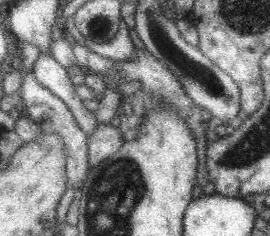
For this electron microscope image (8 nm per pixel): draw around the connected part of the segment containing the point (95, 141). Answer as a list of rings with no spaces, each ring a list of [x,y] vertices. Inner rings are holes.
[[[101,123],[95,126],[93,134],[87,138],[88,144],[88,166],[90,169],[100,161],[107,159],[113,153],[117,153],[124,144],[121,133],[117,128]]]

